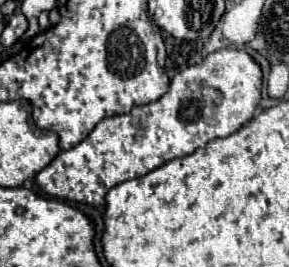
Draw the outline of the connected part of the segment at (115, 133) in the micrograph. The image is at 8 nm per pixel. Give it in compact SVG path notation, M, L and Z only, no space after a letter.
M240 49L214 51L200 65L192 65L180 71L172 79L170 91L158 101L134 107L126 115L108 117L100 121L82 143L78 143L68 151L58 153L52 159L52 163L34 177L34 183L52 197L74 203L86 203L92 207L104 207L104 195L108 193L104 189L112 189L122 181L142 177L176 157L186 157L216 137L228 137L236 133L240 125L252 119L254 109L260 101L260 89L262 89L260 65L246 51Z

